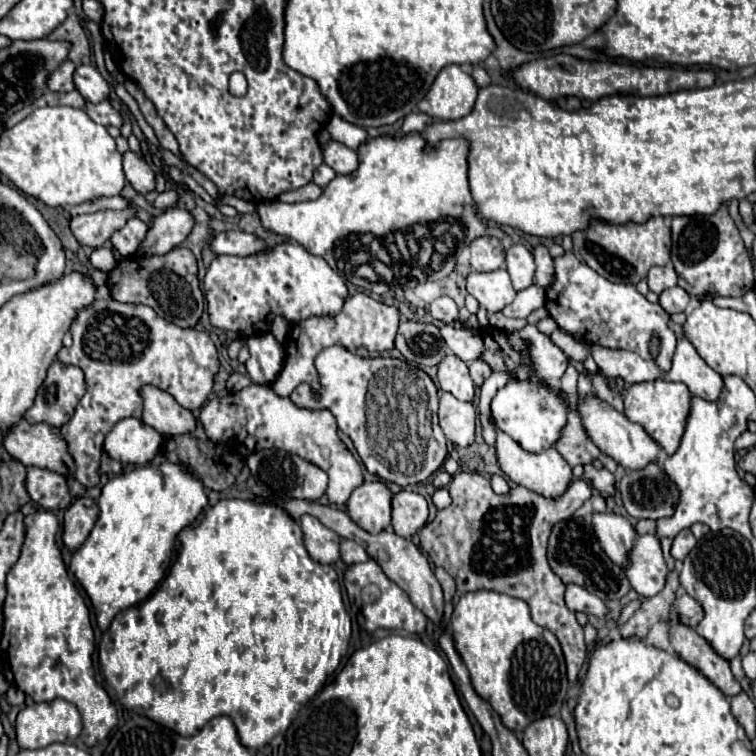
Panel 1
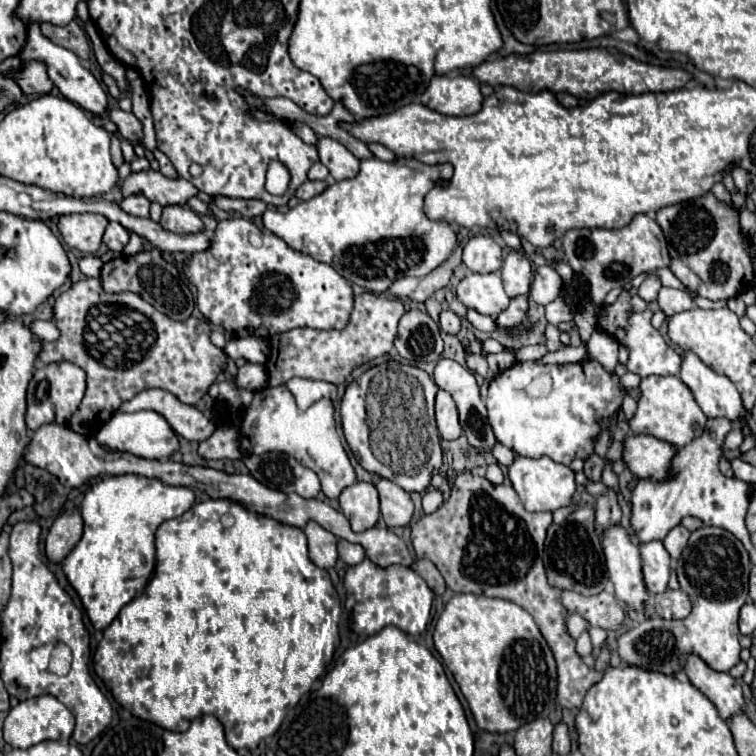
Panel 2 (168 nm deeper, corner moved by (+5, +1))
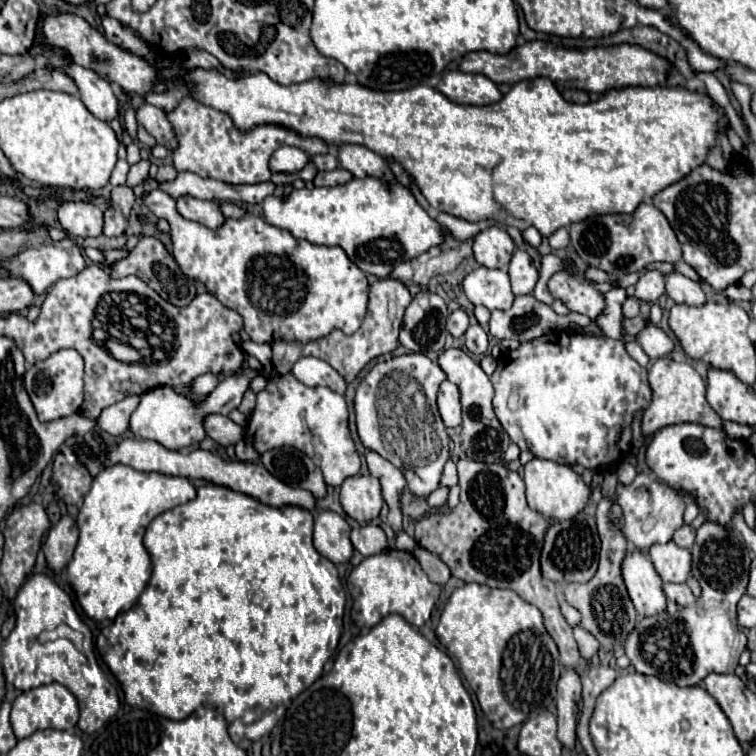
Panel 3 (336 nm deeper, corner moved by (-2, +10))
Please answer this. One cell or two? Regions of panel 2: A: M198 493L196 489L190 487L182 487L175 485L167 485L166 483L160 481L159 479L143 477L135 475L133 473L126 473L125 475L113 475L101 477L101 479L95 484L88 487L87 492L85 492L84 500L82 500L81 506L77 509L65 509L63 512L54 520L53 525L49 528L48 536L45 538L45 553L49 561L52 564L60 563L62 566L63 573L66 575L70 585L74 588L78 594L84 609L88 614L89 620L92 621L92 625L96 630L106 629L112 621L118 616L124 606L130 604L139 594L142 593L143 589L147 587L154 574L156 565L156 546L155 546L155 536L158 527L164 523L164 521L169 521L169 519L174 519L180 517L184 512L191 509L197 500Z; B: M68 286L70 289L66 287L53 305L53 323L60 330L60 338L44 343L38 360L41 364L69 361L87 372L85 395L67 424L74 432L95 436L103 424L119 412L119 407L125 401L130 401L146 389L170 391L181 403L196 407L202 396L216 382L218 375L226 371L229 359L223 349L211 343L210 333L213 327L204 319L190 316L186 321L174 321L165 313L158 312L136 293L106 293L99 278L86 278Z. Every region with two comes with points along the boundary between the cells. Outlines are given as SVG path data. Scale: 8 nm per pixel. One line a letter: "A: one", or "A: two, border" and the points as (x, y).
A: two, border (79, 508), (78, 510), (83, 520), (82, 534), (79, 541), (63, 558), (61, 563)
B: one

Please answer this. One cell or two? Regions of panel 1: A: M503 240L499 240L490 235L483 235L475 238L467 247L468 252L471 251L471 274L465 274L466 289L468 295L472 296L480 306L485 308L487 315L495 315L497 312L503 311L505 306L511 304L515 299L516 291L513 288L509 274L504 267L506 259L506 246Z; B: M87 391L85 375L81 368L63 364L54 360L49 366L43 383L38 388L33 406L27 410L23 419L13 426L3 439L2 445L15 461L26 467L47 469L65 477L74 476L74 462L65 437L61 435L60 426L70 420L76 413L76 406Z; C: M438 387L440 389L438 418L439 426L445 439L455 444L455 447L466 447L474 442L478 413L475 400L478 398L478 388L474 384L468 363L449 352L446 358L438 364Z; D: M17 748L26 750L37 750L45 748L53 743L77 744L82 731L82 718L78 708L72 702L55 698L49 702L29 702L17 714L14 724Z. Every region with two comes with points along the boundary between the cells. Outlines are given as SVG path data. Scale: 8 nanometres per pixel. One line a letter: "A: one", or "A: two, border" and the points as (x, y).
A: two, border (503, 267), (485, 272), (471, 270)
B: two, border (23, 419), (30, 423), (46, 422), (59, 427)
C: two, border (440, 391), (446, 390), (459, 399), (474, 402)
D: one

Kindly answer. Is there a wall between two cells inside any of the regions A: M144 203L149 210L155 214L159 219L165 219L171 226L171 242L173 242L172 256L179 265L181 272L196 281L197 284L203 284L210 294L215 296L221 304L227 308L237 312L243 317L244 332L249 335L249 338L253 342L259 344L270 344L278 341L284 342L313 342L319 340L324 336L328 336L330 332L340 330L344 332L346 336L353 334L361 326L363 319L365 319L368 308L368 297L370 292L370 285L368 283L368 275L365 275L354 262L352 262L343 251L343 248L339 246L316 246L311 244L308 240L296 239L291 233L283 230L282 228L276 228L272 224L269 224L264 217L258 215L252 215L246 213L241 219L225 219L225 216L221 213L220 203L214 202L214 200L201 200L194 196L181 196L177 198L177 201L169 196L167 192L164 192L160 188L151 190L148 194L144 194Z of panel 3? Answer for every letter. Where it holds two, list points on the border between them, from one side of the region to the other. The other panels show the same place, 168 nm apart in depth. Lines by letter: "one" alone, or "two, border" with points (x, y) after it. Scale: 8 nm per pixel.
A: two, border (176, 201), (176, 209), (186, 219), (192, 219), (210, 228), (217, 228), (225, 219)

